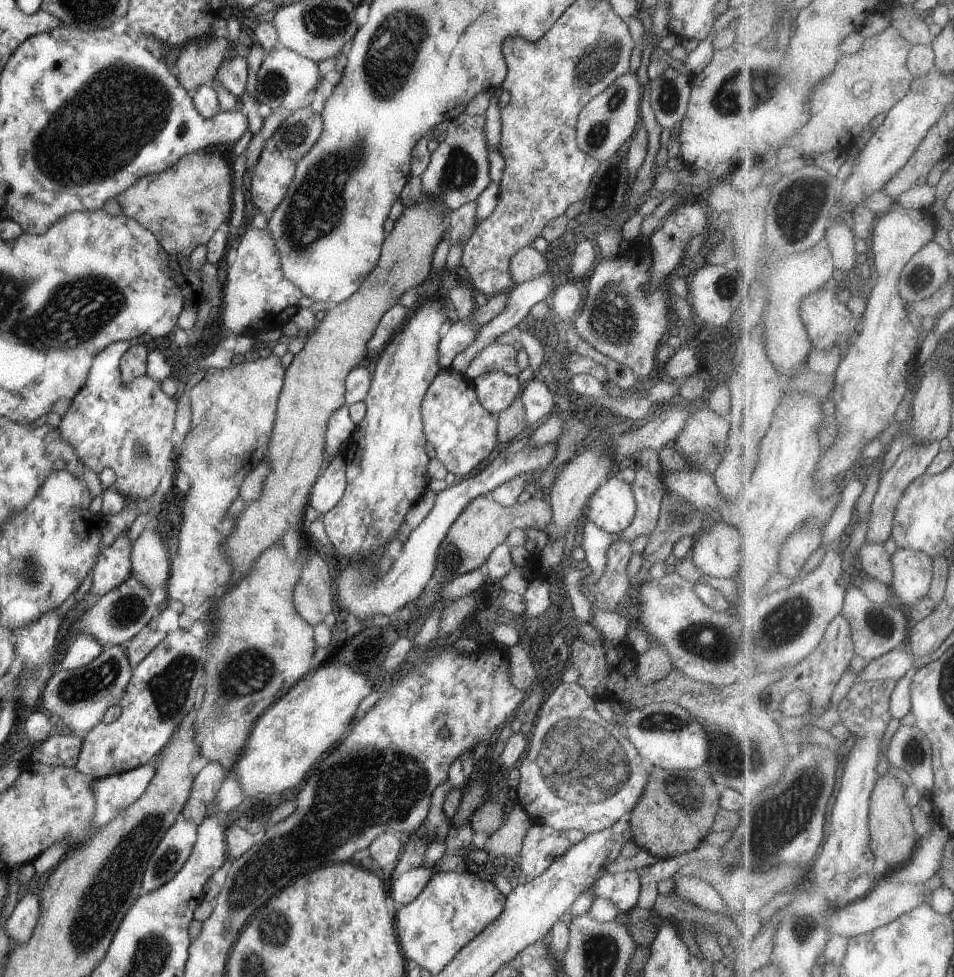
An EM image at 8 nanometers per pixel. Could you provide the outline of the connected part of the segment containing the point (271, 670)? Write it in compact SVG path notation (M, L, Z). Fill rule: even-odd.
M282 541L275 542L270 545L266 550L262 551L262 554L253 562L251 569L247 575L244 575L235 585L230 588L225 587L224 590L216 593L213 597L210 597L204 605L202 605L202 612L204 616L201 617L201 621L205 630L208 632L208 638L205 644L208 646L208 657L204 665L206 678L204 679L204 693L203 701L200 708L197 710L197 717L193 722L193 739L199 746L199 756L204 756L209 763L218 763L223 766L226 775L230 774L235 767L236 761L239 759L247 738L250 736L252 727L258 720L258 717L269 707L274 704L283 694L286 694L287 690L290 690L307 672L312 670L312 656L315 652L316 641L313 639L314 627L305 621L297 612L293 603L293 592L303 571L304 565L308 562L309 555L303 546L299 550L299 553L295 558L288 557L286 548Z

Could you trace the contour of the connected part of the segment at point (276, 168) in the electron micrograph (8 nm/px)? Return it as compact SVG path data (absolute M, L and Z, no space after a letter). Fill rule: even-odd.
M278 149L262 151L252 172L250 194L261 214L270 214L284 200L295 175L296 164Z

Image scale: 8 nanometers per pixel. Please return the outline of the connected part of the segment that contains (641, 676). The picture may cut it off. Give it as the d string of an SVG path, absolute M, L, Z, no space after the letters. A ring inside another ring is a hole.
M651 642L648 650L637 655L635 673L637 679L644 685L661 681L670 674L672 669L673 664L669 652L656 642Z

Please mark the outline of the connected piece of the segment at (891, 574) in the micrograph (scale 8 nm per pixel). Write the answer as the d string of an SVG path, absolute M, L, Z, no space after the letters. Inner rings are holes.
M866 543L861 548L860 561L862 568L886 585L893 587L895 579L895 566L893 554L888 552L884 543Z

